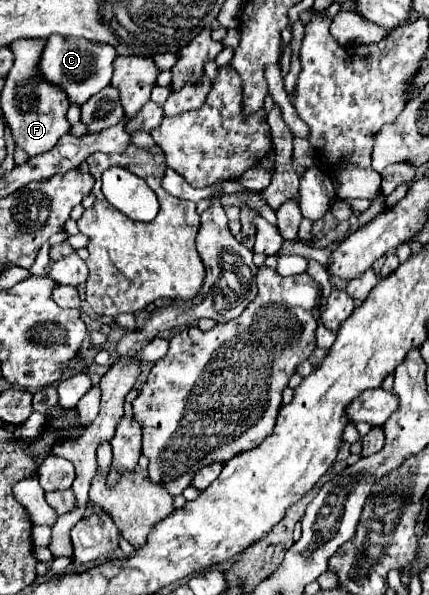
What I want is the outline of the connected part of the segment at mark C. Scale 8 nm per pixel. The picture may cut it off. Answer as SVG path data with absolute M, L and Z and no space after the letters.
M59 34L49 36L47 46L43 50L39 70L41 74L55 86L63 88L69 96L69 102L85 104L93 94L101 92L111 82L115 48L111 44L97 44L81 38L63 38Z

